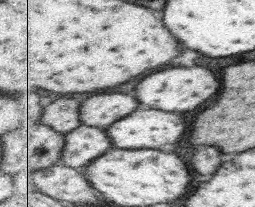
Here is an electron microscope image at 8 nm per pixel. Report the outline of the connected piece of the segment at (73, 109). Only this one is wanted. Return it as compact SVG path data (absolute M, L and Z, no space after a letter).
M43 98L40 100L39 108L44 112L44 122L47 126L54 128L57 132L69 133L75 128L83 125L81 122L81 102L75 100L75 98L59 98L55 100L53 104L43 104L45 100Z

